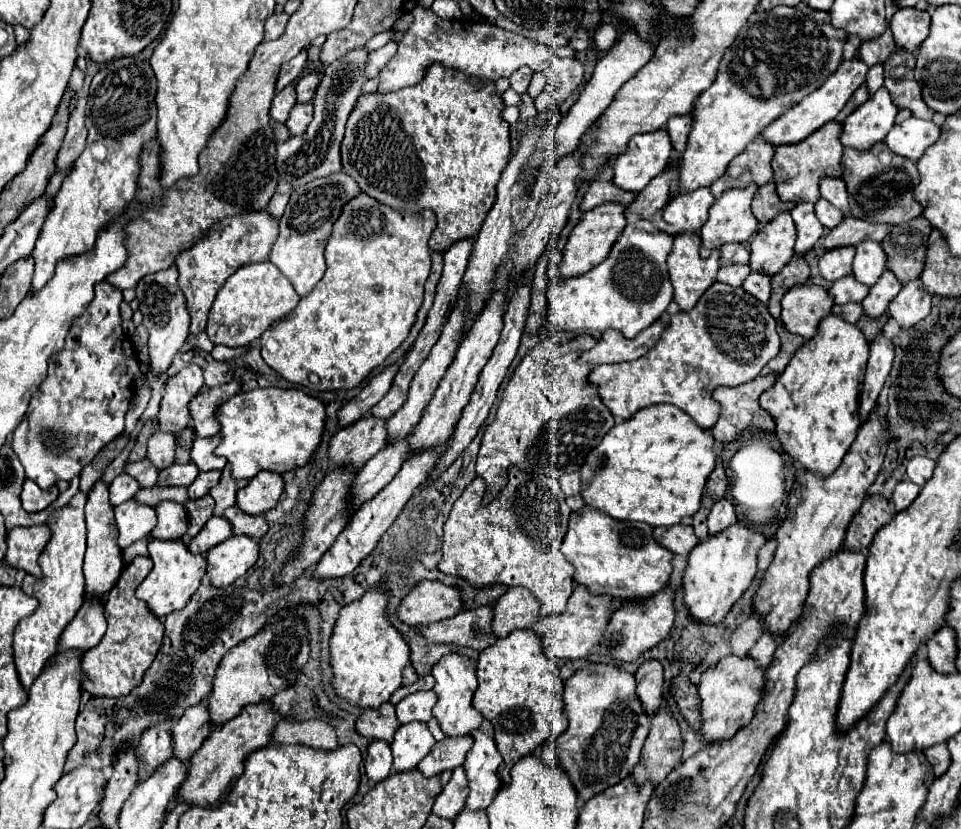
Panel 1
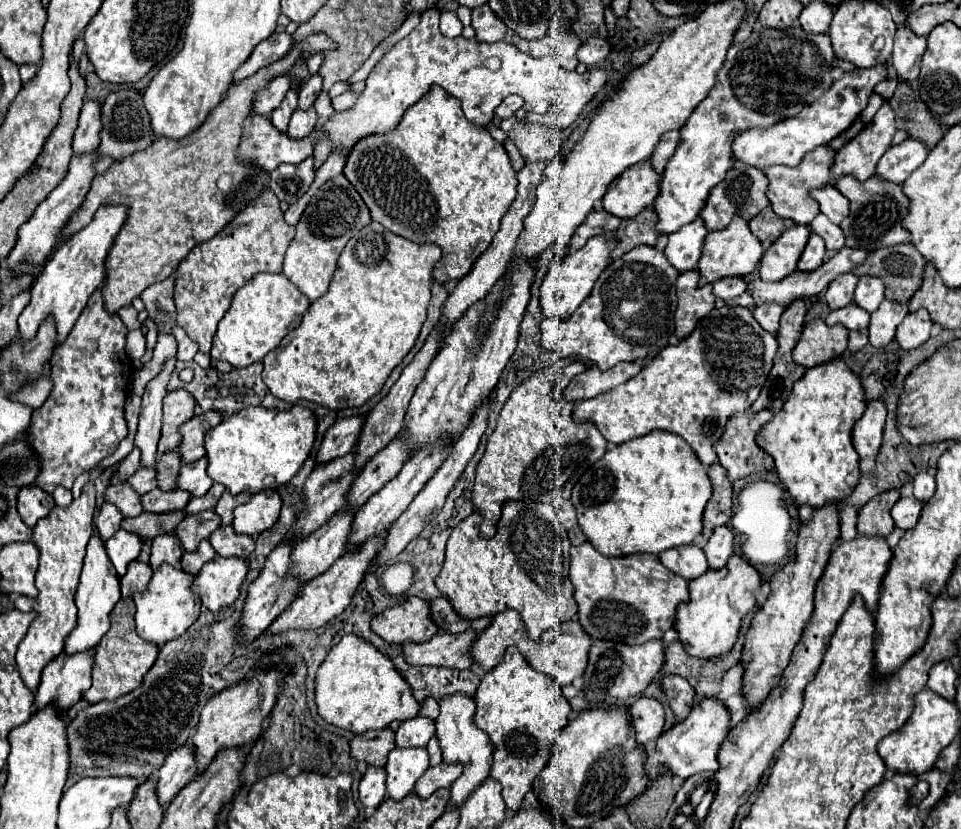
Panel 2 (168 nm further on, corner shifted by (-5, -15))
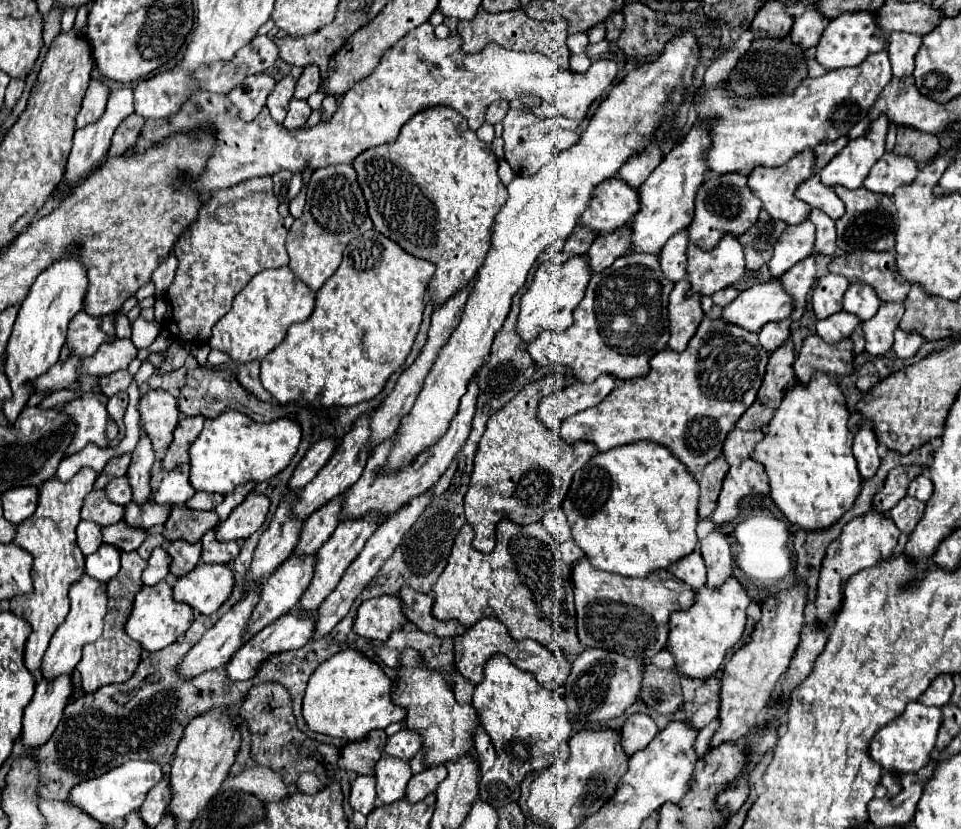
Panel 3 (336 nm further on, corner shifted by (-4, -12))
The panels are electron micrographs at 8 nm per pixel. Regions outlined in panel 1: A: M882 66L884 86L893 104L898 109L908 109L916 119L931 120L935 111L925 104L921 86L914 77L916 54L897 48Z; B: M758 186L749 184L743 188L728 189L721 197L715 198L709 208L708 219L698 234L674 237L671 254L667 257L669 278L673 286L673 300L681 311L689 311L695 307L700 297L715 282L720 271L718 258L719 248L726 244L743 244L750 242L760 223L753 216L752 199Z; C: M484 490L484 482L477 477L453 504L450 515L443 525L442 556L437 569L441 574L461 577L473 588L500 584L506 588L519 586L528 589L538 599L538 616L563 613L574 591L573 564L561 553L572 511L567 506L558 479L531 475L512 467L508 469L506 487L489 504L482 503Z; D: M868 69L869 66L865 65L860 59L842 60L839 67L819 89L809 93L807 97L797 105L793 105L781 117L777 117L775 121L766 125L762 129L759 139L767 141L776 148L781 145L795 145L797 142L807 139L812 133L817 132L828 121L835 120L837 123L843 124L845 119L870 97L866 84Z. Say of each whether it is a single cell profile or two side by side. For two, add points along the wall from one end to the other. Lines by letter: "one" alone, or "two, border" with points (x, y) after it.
A: one
B: two, border (698, 234), (700, 253), (704, 257), (714, 249), (718, 249)
C: one
D: two, border (865, 84), (861, 84), (852, 93), (834, 119)

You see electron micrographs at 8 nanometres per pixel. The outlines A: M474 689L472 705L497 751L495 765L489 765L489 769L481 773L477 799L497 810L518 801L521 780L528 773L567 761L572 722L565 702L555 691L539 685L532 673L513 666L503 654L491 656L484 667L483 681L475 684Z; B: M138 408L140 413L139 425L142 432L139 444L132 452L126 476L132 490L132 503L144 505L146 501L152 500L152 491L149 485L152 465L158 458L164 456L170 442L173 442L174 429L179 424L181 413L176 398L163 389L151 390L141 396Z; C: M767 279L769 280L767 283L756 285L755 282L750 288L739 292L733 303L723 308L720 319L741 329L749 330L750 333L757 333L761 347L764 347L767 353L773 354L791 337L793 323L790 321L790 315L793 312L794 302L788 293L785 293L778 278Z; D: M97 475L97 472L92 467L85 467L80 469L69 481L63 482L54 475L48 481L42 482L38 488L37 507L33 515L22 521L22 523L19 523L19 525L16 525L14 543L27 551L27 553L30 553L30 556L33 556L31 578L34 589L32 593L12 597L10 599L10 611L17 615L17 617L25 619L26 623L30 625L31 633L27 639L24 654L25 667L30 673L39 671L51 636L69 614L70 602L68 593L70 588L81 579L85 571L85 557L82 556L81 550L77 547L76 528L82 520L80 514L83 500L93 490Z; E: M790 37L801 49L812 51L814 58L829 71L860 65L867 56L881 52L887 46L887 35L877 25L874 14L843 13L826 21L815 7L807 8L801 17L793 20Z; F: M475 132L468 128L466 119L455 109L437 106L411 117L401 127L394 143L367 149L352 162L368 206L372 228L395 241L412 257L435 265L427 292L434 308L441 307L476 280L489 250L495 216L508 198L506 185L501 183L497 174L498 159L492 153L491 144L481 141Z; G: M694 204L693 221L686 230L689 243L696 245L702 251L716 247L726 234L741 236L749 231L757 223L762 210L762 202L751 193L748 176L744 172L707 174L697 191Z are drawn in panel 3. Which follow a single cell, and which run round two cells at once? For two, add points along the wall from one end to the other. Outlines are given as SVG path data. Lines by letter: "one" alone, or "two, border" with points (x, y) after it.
A: one
B: two, border (142, 432), (147, 435), (149, 443), (158, 457)
C: two, border (789, 317), (786, 316), (780, 320), (767, 322), (758, 331), (758, 334)
D: one
E: two, border (827, 21), (820, 36), (812, 51)
F: one
G: one

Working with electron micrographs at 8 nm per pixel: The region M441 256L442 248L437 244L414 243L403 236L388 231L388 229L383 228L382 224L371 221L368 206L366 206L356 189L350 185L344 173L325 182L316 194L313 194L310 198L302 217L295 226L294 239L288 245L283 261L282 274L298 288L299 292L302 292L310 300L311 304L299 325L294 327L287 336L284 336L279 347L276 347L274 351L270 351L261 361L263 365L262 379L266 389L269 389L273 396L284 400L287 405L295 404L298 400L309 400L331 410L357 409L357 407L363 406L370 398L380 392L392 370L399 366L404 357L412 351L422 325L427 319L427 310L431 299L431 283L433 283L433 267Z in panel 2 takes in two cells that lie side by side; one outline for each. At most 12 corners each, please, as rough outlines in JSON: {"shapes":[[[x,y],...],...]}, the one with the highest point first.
{"shapes":[[[341,173],[310,198],[284,276],[326,294],[350,238],[371,222]],[[371,221],[264,356],[287,405],[363,406],[427,319],[437,244]]]}

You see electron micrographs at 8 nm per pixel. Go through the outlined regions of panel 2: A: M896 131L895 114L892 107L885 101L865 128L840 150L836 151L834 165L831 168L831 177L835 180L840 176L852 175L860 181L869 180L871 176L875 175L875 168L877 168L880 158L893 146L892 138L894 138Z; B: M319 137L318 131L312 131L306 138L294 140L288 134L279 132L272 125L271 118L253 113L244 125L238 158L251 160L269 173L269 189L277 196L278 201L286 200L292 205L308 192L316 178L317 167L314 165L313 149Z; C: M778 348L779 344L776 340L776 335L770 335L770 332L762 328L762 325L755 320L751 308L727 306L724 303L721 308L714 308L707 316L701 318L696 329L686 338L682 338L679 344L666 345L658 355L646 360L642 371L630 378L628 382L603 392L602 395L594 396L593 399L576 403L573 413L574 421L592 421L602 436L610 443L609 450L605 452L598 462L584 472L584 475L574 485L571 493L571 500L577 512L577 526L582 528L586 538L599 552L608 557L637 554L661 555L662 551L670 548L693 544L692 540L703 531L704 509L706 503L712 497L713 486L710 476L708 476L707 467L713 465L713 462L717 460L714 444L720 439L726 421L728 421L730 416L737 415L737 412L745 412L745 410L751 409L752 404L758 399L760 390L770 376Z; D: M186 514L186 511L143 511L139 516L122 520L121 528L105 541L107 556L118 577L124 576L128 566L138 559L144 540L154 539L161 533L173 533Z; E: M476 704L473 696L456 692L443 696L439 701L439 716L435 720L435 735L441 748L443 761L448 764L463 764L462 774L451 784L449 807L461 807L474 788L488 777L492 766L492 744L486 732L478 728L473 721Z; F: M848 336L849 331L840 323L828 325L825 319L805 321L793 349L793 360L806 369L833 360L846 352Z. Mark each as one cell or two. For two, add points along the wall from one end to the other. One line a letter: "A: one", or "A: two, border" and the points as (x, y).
A: one
B: two, border (312, 155), (308, 155), (298, 163), (282, 162), (272, 171), (268, 172)
C: two, border (610, 444), (637, 438), (650, 430), (671, 431), (686, 442), (706, 467)
D: two, border (121, 528), (133, 533), (144, 539)
E: one
F: one

